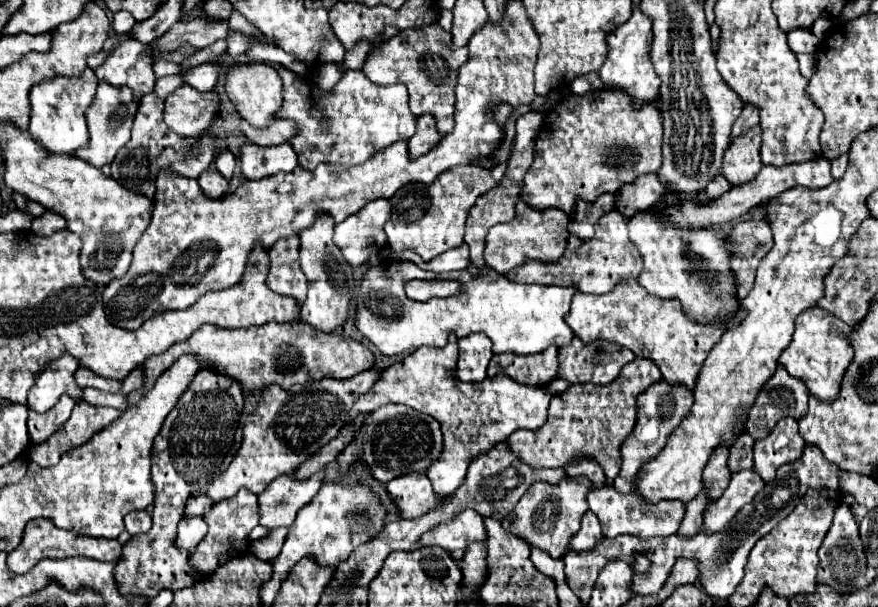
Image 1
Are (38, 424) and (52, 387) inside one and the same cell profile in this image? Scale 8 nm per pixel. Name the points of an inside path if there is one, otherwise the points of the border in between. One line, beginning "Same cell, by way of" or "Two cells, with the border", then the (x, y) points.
Two cells, with the border (28, 409), (47, 412), (60, 401), (63, 395), (68, 395), (68, 397), (74, 399), (76, 404)

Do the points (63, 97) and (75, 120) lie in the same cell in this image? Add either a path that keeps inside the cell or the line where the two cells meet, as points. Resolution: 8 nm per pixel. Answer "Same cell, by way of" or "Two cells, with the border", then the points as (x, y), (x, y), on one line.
Same cell, by way of (69, 109)

